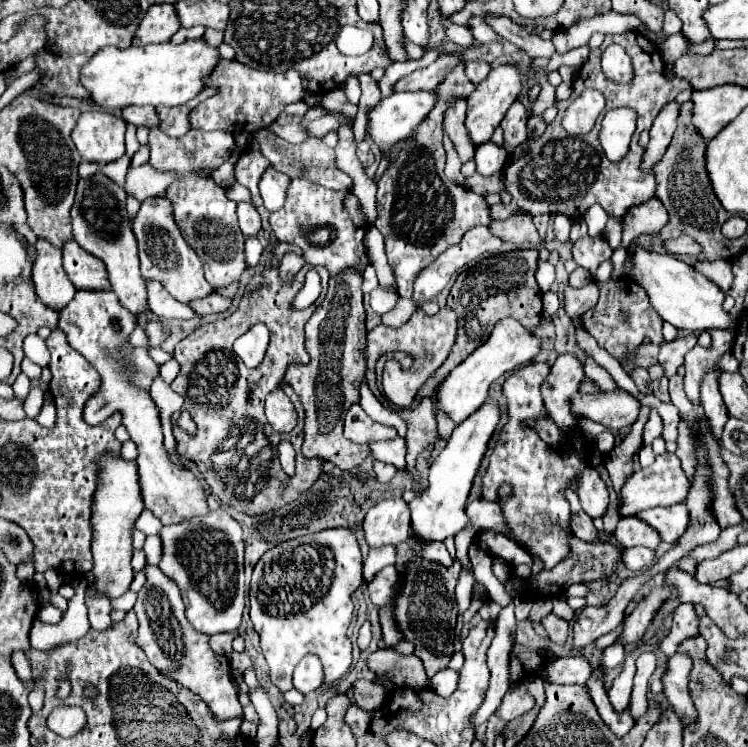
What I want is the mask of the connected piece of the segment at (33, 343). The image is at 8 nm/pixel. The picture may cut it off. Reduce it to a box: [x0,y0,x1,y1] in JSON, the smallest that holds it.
[24,334,50,368]

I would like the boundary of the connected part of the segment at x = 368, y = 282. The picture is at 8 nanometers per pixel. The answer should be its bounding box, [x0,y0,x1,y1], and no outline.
[362,264,378,294]

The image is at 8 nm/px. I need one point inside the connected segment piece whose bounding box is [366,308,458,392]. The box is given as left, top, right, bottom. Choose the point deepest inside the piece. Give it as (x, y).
(423, 336)

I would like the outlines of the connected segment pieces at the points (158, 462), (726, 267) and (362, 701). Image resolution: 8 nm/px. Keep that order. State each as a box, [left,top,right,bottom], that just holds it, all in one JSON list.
[[58,290,210,526],[696,260,732,292],[352,680,386,710]]

